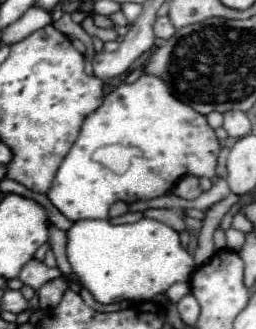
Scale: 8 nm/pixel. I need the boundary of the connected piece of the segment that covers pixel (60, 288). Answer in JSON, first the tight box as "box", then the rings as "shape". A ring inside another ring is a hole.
{"box":[37,280,67,310],"shape":[[[53,280],[51,286],[41,286],[37,290],[37,294],[39,294],[39,306],[43,310],[55,308],[61,302],[61,296],[63,296],[65,290],[67,290],[67,282],[65,280]]]}

